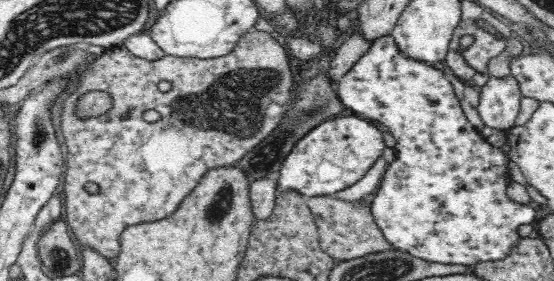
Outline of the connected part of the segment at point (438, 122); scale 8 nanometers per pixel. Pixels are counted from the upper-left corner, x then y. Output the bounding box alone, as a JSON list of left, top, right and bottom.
[337,35,536,265]

